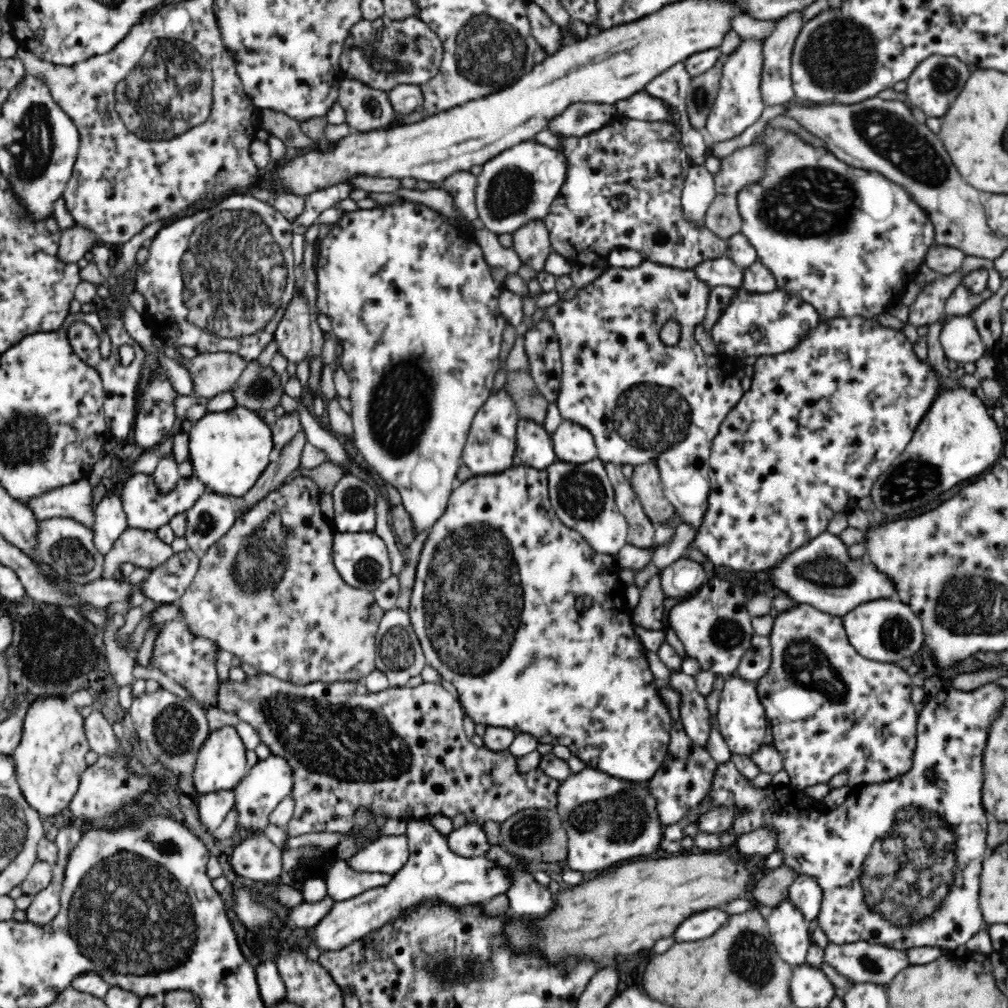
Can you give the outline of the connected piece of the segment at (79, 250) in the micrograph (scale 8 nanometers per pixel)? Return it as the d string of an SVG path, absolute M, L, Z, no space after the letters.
M74 221L72 225L61 230L58 257L64 262L77 263L94 247L105 244L93 230Z

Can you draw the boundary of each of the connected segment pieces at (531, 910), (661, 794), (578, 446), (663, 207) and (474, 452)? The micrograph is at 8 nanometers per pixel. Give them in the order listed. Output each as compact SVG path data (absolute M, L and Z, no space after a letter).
M512 872L514 885L507 892L510 913L516 916L528 915L542 918L554 910L554 898L550 889L535 882L533 874L528 872Z
M660 687L659 695L664 704L669 708L673 727L671 730L668 753L664 758L661 768L649 781L649 789L658 801L658 815L664 828L676 824L684 818L690 807L700 803L710 792L718 764L701 745L694 744L688 737L680 718L680 695L671 687Z
M563 420L550 437L558 461L580 464L597 458L592 433L576 423Z
M617 117L604 128L586 136L562 137L562 151L568 163L567 177L558 198L552 201L548 214L543 218L553 250L571 264L607 270L610 268L607 265L610 252L620 248L637 250L643 260L682 270L694 269L706 260L725 257L727 240L716 236L705 226L694 227L684 219L681 194L693 163L684 151L681 136L680 129L673 122L652 123Z
M506 382L486 400L485 404L482 404L475 414L468 436L466 436L460 462L468 466L473 475L494 474L512 467L517 450L517 422L519 420L516 404L508 391Z

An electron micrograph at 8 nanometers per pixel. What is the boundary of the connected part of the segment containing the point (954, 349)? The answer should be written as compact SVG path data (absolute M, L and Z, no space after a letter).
M955 315L943 324L939 341L945 356L955 364L975 363L989 352L976 329L975 322L967 315Z

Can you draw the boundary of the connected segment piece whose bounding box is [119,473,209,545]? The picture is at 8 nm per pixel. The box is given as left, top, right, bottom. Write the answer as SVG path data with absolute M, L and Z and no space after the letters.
M136 473L126 479L119 495L126 513L126 523L130 528L155 532L162 542L172 545L176 536L169 525L170 520L177 514L186 515L198 498L208 491L207 486L194 474L180 476L176 488L164 492L155 483L152 475Z

